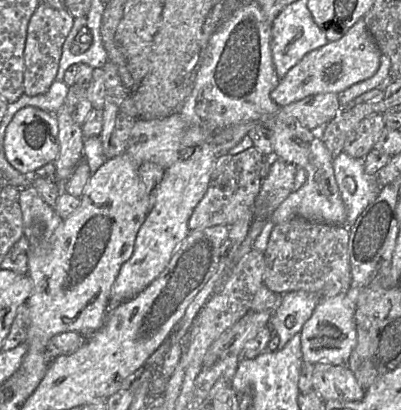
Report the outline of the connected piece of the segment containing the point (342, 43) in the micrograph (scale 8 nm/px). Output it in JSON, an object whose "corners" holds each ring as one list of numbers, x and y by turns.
{"corners":[[359,19,336,41,306,53,278,82,271,99,284,107,318,93,341,93,348,87,370,78,378,69,381,52,368,32,364,19]]}

